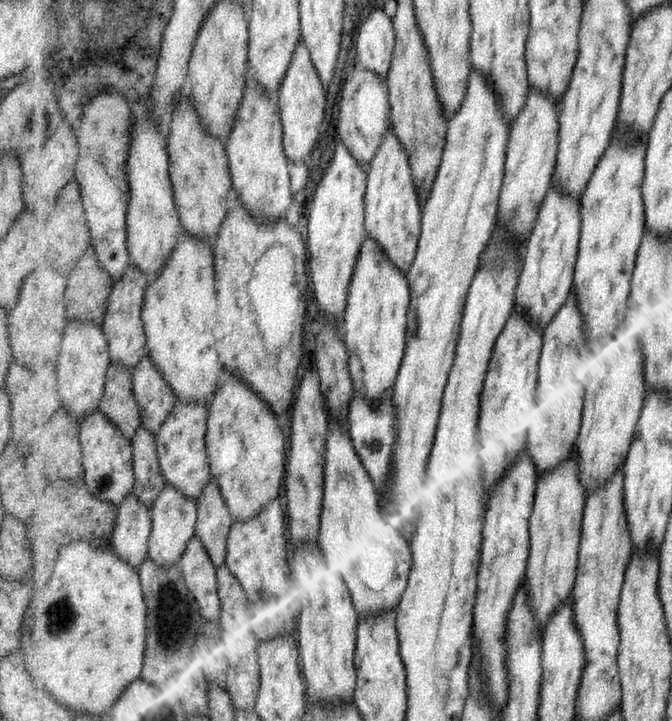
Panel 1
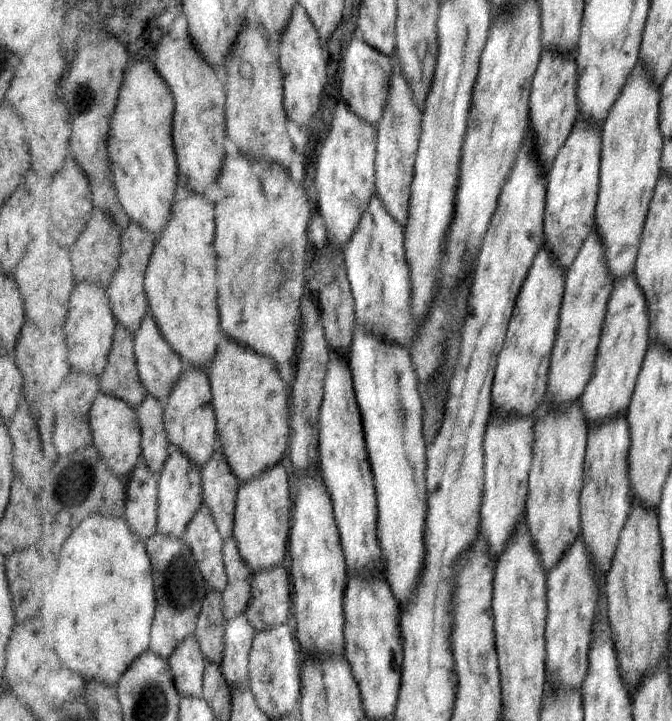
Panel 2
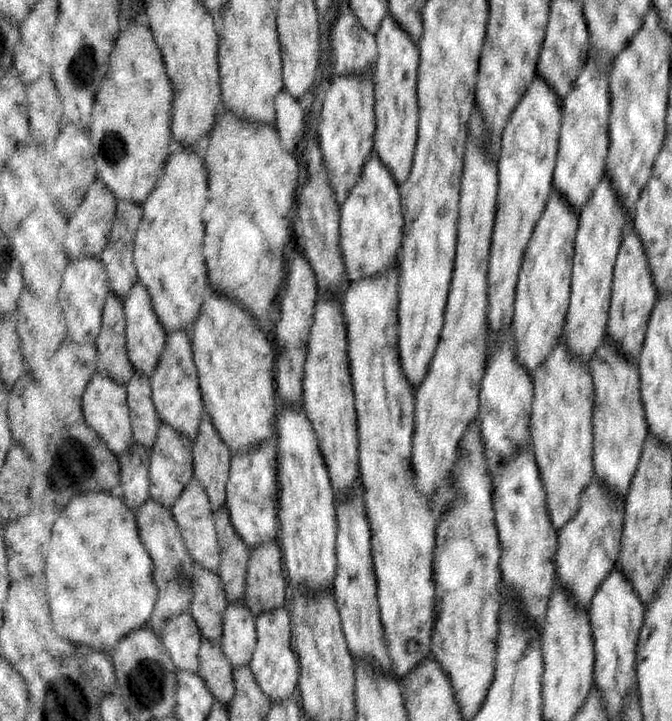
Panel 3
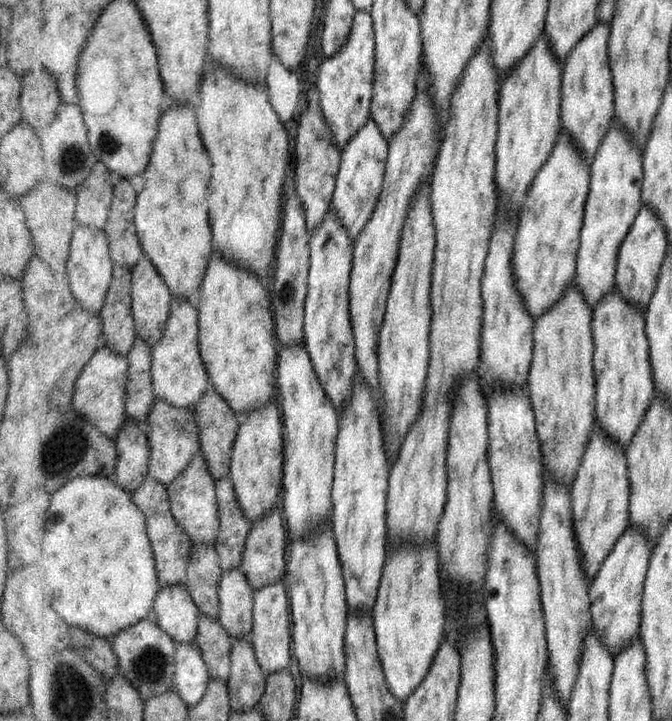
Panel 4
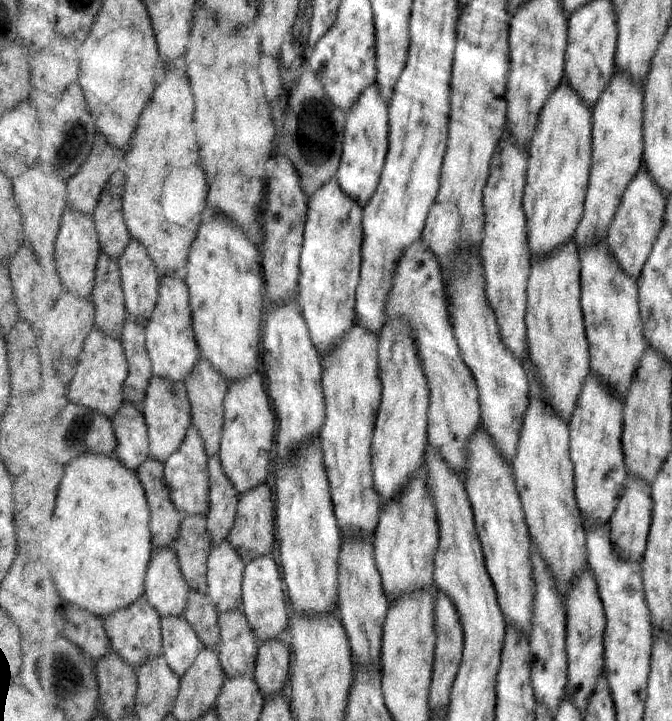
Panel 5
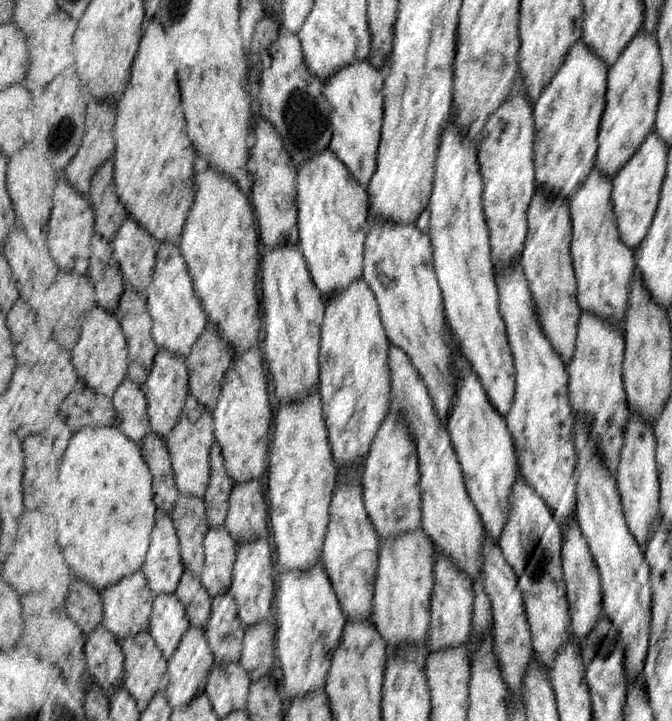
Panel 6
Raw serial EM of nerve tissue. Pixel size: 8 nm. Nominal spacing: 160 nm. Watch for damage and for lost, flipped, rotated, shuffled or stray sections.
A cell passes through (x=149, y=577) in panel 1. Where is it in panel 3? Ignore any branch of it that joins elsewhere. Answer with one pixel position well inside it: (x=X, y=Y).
(x=174, y=566)

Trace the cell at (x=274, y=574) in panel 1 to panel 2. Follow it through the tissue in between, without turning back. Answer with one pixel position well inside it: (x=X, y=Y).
(x=265, y=507)

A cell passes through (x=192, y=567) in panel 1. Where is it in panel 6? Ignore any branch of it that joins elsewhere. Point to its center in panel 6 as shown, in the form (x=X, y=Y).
(x=190, y=449)

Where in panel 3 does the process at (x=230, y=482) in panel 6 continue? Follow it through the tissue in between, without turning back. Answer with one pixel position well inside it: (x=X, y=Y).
(x=235, y=553)

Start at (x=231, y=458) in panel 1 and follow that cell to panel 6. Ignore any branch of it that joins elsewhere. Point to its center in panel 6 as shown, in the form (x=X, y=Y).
(x=221, y=244)

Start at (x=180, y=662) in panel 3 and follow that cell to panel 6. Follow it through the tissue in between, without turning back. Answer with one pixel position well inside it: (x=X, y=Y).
(x=164, y=571)

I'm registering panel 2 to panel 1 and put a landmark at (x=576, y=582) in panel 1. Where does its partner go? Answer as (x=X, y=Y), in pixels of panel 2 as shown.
(x=569, y=587)

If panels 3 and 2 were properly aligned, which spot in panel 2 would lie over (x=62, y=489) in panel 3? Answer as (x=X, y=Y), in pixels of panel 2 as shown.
(x=69, y=494)

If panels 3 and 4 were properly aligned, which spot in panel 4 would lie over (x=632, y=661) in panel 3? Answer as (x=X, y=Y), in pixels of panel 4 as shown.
(x=628, y=681)

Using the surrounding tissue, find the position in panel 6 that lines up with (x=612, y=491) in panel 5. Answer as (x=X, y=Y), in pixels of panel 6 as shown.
(x=620, y=487)

